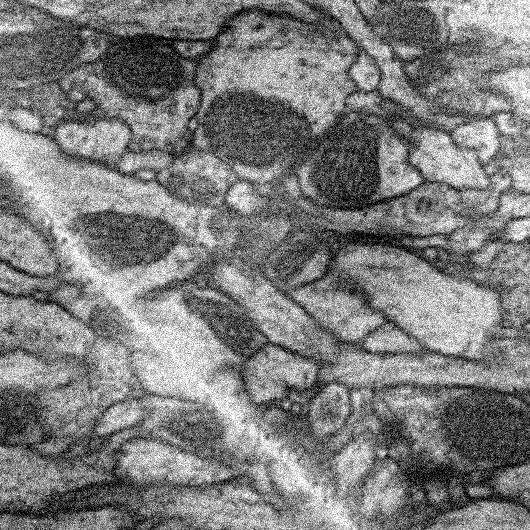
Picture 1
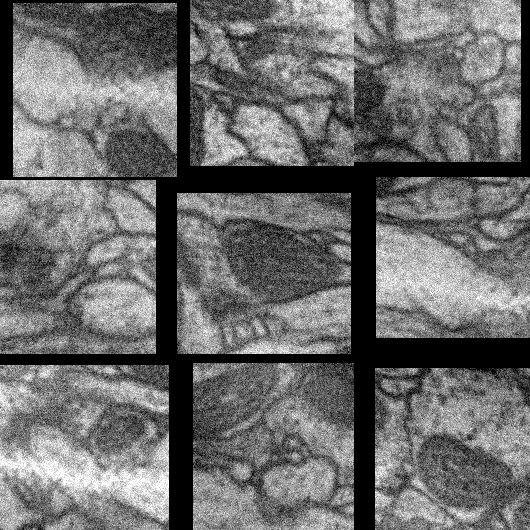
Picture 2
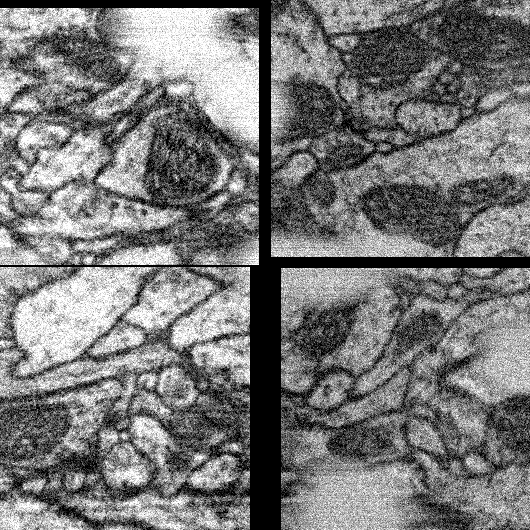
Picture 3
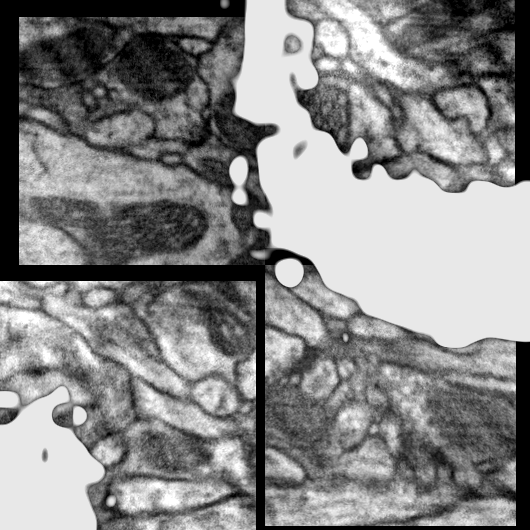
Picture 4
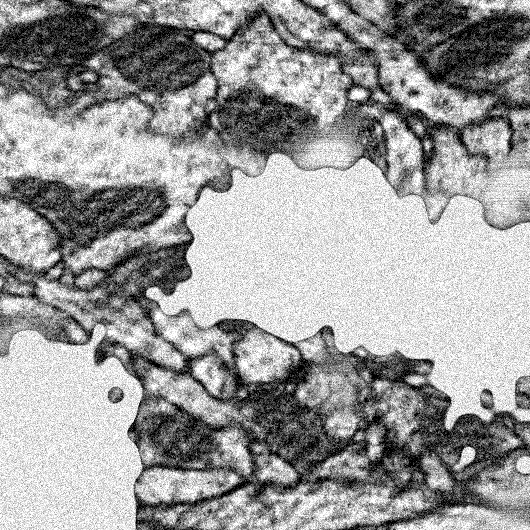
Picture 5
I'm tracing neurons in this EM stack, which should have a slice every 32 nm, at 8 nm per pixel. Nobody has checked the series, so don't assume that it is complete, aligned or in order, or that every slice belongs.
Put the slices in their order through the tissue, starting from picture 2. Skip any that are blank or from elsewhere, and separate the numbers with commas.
2, 1, 3, 4, 5

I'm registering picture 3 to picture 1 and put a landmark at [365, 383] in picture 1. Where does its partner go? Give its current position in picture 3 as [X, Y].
[144, 371]

